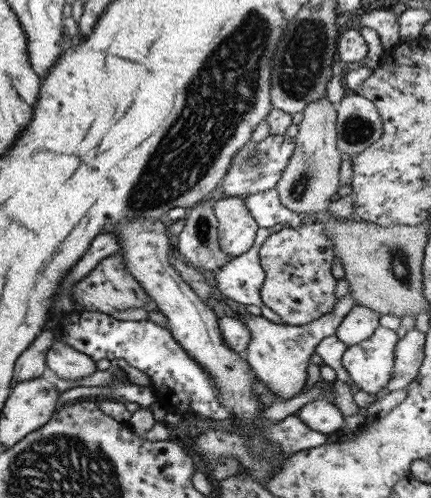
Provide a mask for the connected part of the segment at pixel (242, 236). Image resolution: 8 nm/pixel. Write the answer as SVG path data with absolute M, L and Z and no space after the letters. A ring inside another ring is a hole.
M224 197L212 207L218 224L216 236L219 250L229 259L245 254L254 242L258 225L239 197Z

